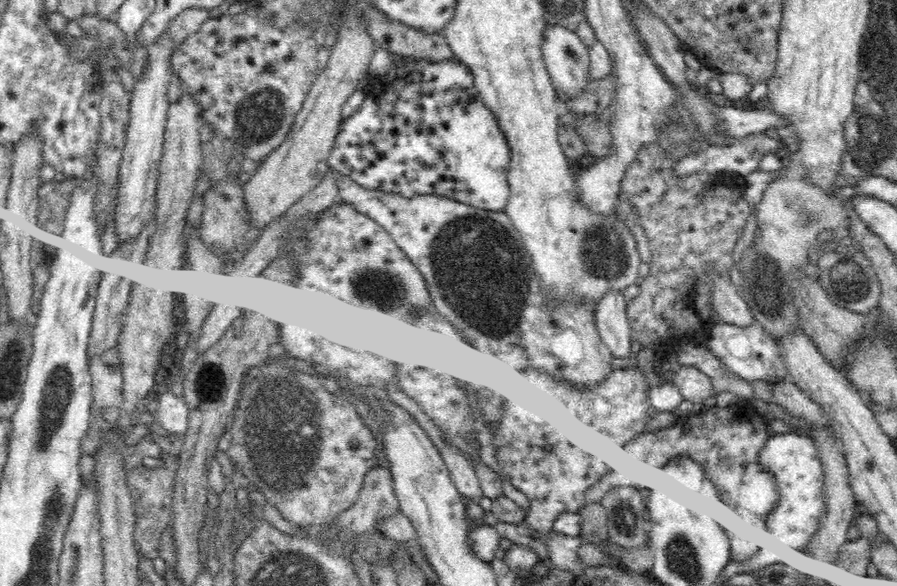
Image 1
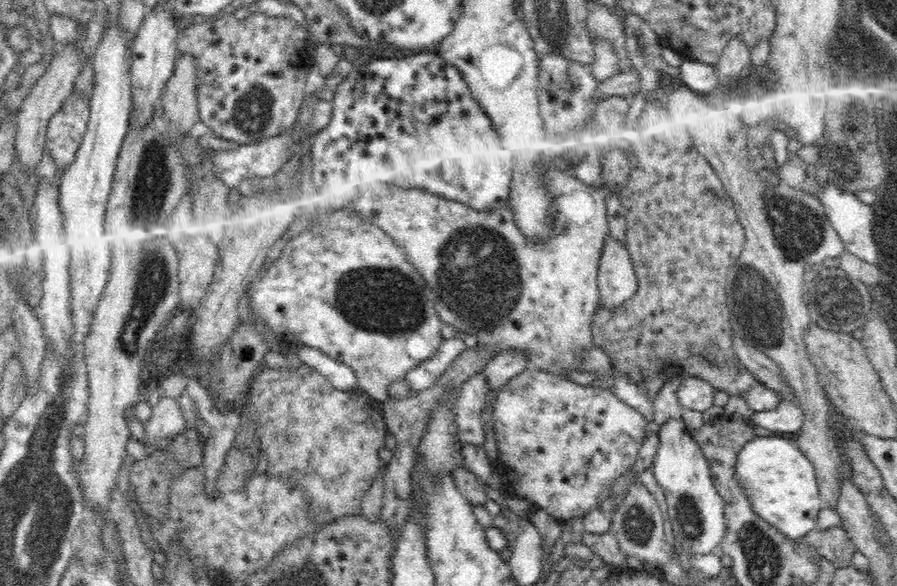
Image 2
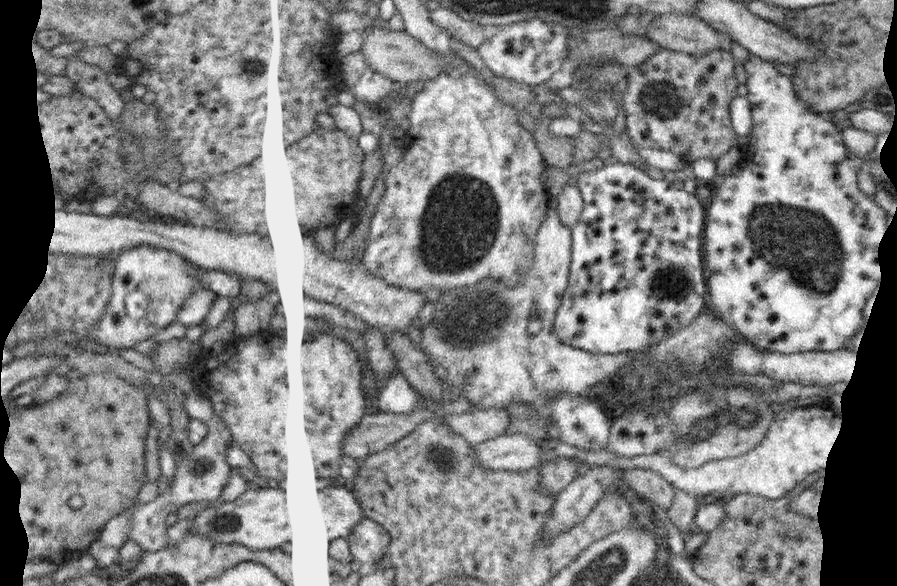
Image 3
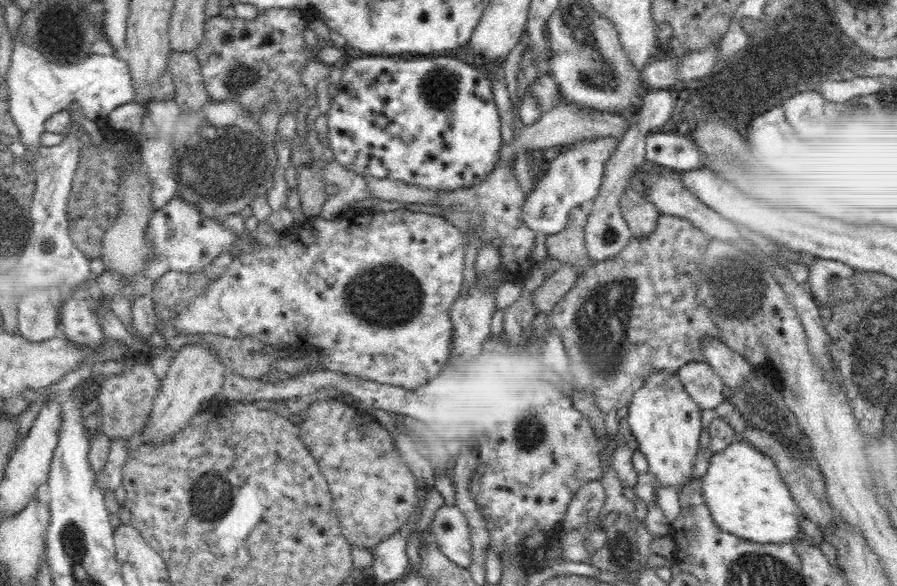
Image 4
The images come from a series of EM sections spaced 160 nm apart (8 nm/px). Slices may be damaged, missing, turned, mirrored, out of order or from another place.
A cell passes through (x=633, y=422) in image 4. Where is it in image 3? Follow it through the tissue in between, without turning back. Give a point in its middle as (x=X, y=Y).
(x=261, y=519)

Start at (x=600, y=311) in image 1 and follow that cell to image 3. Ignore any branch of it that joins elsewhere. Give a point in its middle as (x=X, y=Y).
(x=513, y=453)

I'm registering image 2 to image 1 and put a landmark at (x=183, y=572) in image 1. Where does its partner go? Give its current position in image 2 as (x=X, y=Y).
(x=186, y=578)

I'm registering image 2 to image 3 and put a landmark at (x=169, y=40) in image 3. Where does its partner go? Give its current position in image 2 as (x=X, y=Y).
(x=190, y=580)

